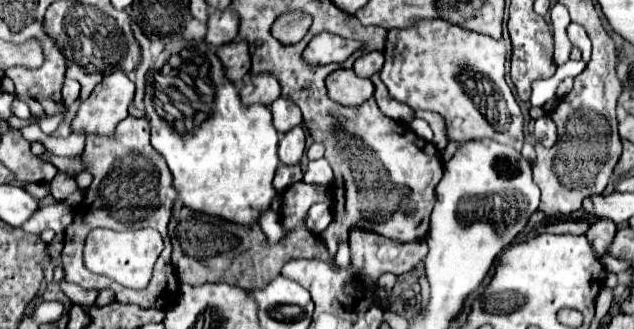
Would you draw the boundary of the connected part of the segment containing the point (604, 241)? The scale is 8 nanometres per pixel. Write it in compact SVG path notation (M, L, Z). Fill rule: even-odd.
M599 218L597 222L591 224L591 228L589 228L589 232L585 236L589 238L595 254L597 256L603 256L605 254L605 248L611 244L615 232L617 232L617 224L615 222L611 222L609 218L603 218L603 220Z

